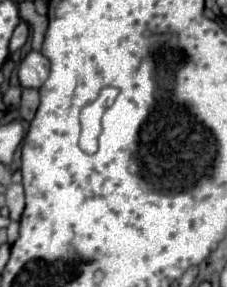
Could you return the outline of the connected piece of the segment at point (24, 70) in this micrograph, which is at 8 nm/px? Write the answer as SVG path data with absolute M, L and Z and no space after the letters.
M29 52L19 66L19 82L23 88L39 88L49 76L49 60L41 52Z

